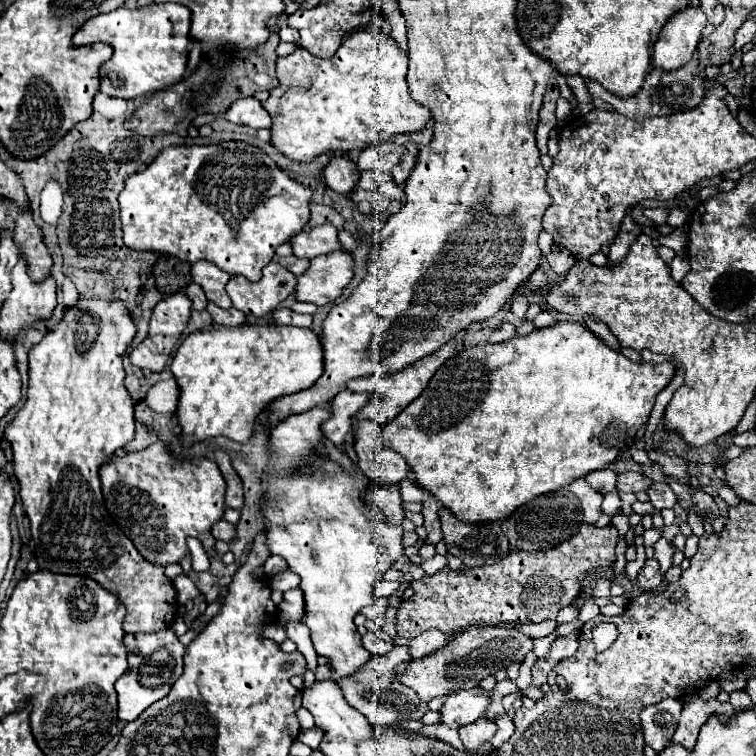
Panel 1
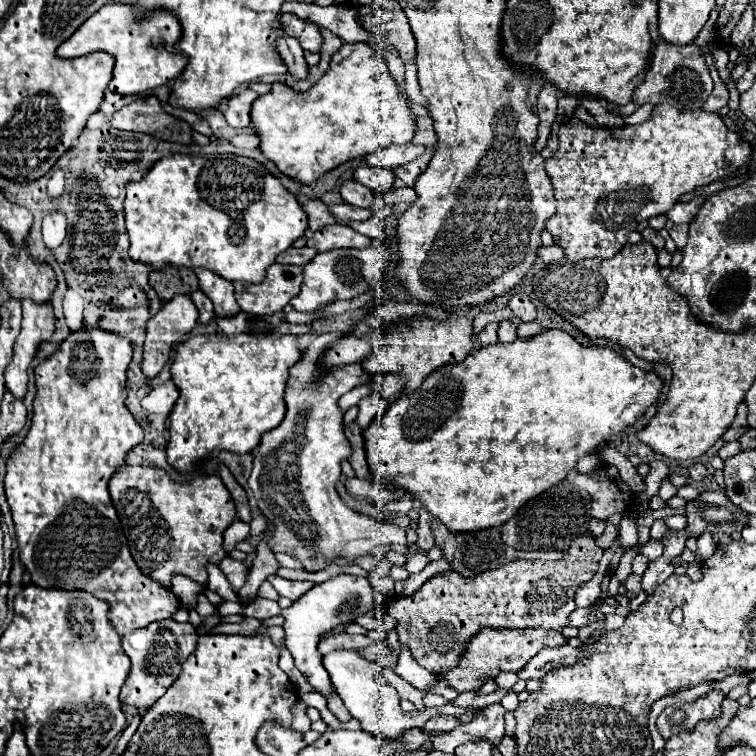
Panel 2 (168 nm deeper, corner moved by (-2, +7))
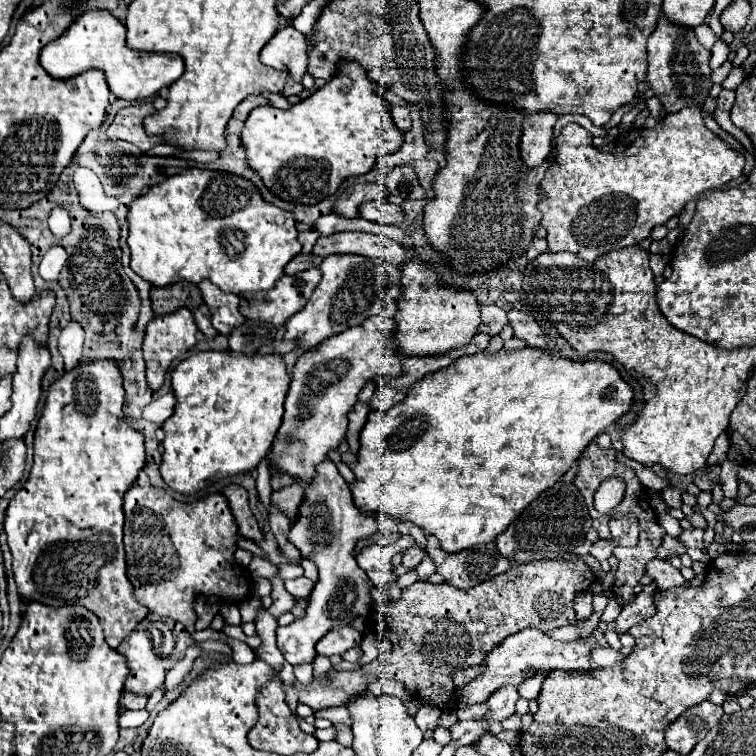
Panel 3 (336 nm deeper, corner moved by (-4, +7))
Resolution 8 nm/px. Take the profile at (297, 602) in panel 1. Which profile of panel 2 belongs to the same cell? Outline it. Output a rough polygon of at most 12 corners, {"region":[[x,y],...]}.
{"region":[[268,576],[268,582],[280,596],[298,600],[314,584]]}

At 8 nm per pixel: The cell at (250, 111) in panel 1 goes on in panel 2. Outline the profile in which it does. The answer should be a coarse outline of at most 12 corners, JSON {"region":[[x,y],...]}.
{"region":[[254,90],[230,98],[224,116],[230,126],[252,126]]}

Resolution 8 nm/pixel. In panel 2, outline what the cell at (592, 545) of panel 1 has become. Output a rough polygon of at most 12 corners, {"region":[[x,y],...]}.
{"region":[[604,550],[442,572],[388,600],[398,640],[430,672],[484,626],[568,626]]}

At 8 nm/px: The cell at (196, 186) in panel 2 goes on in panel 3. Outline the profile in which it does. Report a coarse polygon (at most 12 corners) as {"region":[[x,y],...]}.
{"region":[[182,170],[128,212],[152,286],[274,288],[292,212],[252,182]]}

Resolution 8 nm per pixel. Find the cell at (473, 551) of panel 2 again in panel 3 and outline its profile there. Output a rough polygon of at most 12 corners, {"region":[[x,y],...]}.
{"region":[[428,536],[426,552],[446,584],[470,590],[512,566],[494,542],[446,554]]}

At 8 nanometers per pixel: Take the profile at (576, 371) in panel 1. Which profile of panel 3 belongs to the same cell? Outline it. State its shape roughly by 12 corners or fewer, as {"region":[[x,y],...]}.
{"region":[[460,356],[368,412],[354,504],[486,544],[632,406],[600,360]]}

